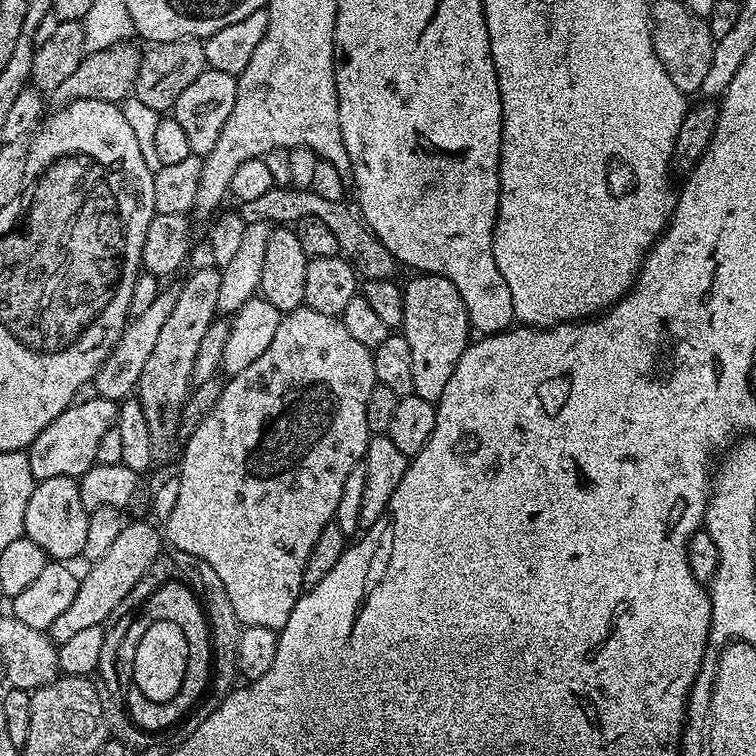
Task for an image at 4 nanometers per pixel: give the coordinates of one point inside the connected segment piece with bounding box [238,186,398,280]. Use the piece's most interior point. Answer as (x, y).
(281, 206)

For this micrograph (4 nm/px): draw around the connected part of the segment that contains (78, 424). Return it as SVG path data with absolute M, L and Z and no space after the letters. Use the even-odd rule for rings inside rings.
M93 395L91 399L73 402L28 445L26 451L30 462L30 474L36 481L59 476L79 478L96 463L98 442L102 442L102 434L106 434L106 430L115 425L118 404L115 400L107 400L105 396Z

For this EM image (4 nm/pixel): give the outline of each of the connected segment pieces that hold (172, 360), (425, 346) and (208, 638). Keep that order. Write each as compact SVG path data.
M216 266L200 268L184 285L179 285L174 311L162 331L158 334L158 343L136 384L135 399L142 406L142 414L146 414L146 424L150 426L150 442L152 451L157 457L168 456L172 452L172 443L180 432L180 419L184 416L184 403L188 400L188 391L194 388L194 358L198 358L198 346L210 330L218 313L218 285L222 282L221 269Z
M427 274L413 277L409 284L403 285L402 335L406 342L410 342L410 359L414 362L414 394L437 405L442 398L442 390L446 390L454 374L454 366L458 366L458 358L462 358L470 343L468 311L454 282Z
M168 580L161 588L153 587L149 591L142 611L132 619L130 628L126 630L126 634L122 638L122 646L118 646L116 665L118 666L118 682L121 687L129 687L132 684L132 671L134 670L134 650L138 646L138 641L142 639L142 634L146 634L146 630L150 630L150 626L154 622L174 622L174 626L178 626L182 629L182 634L186 634L188 665L186 666L186 678L182 682L178 694L170 703L187 713L201 703L202 694L207 693L210 688L213 674L212 630L209 627L206 608L204 610L200 605L200 600L196 597L197 593L187 583L176 580Z

